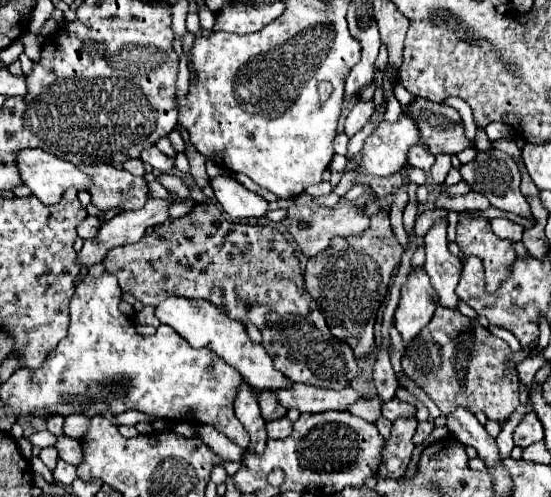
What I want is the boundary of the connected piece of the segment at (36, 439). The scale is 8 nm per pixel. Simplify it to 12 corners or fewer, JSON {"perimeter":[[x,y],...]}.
{"perimeter":[[48,430],[34,433],[28,438],[33,446],[53,446],[57,437]]}

